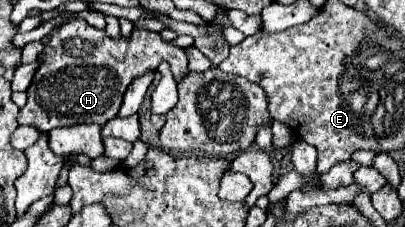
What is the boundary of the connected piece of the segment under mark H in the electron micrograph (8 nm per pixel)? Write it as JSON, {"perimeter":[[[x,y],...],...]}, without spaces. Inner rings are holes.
{"perimeter":[[[84,19],[68,21],[56,27],[38,57],[40,67],[34,73],[30,85],[28,103],[20,109],[18,123],[32,125],[48,133],[54,127],[78,125],[78,123],[98,123],[118,115],[126,87],[142,75],[144,71],[156,69],[162,61],[168,61],[176,83],[180,83],[188,71],[188,59],[184,49],[174,47],[154,31],[132,31],[132,43],[126,39],[110,41],[104,31],[88,25]]]}

